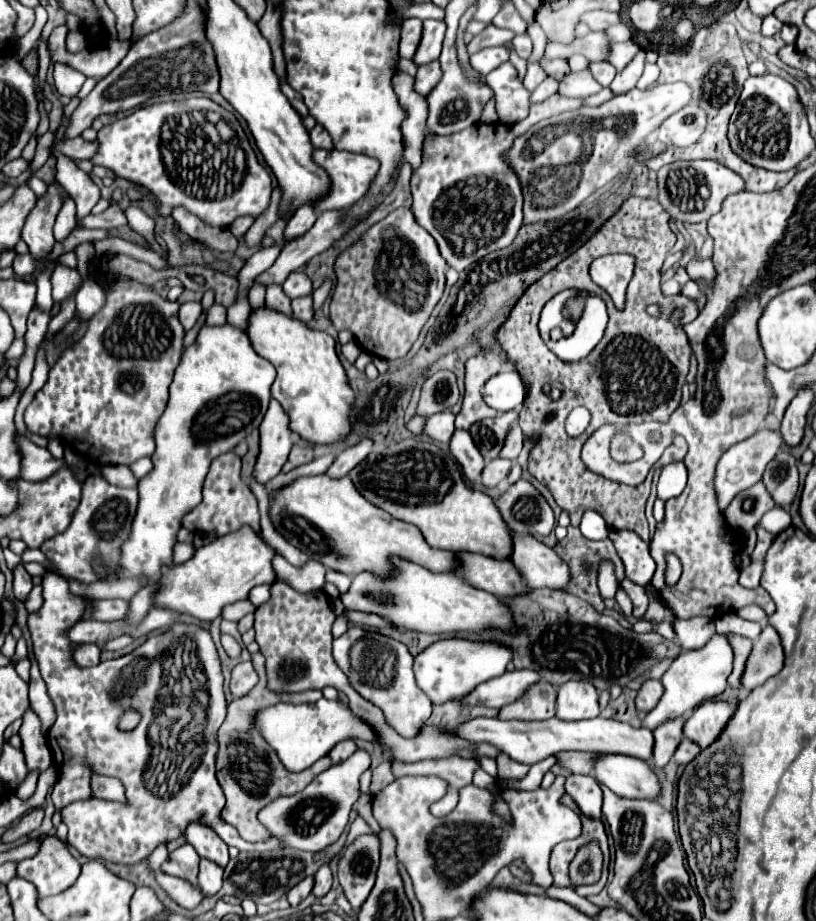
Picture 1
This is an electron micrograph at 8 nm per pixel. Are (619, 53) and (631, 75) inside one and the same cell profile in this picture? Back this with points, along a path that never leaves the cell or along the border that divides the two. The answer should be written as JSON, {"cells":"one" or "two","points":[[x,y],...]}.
{"cells":"two","points":[[617,71],[625,70],[630,65],[630,62],[632,62],[632,60],[642,51]]}

